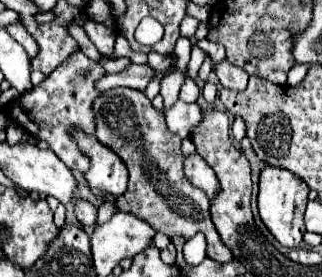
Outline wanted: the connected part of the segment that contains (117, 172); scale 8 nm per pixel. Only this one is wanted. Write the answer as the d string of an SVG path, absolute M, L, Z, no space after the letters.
M73 127L73 137L79 149L87 153L91 165L85 173L85 181L95 195L113 195L119 197L127 191L127 167L123 161L105 145L101 145L95 137L87 137L87 133Z

